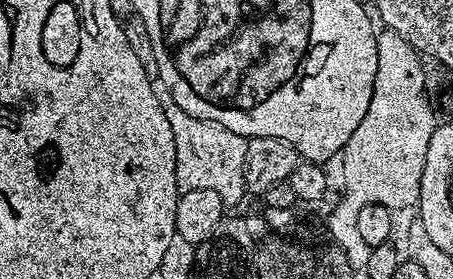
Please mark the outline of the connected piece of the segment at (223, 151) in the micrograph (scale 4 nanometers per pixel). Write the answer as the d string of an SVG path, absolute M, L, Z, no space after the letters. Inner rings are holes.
M160 78L153 80L153 89L155 98L159 98L159 106L163 106L163 114L167 114L171 134L175 134L175 178L178 193L215 190L215 194L219 194L227 206L246 199L245 163L249 140L235 134L235 130L227 130L227 126L219 126L219 122L187 114L187 110L183 110L171 98L168 86Z

